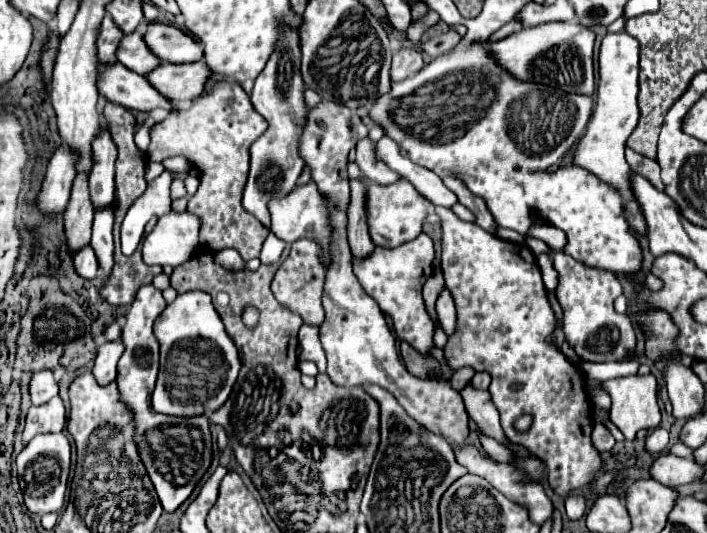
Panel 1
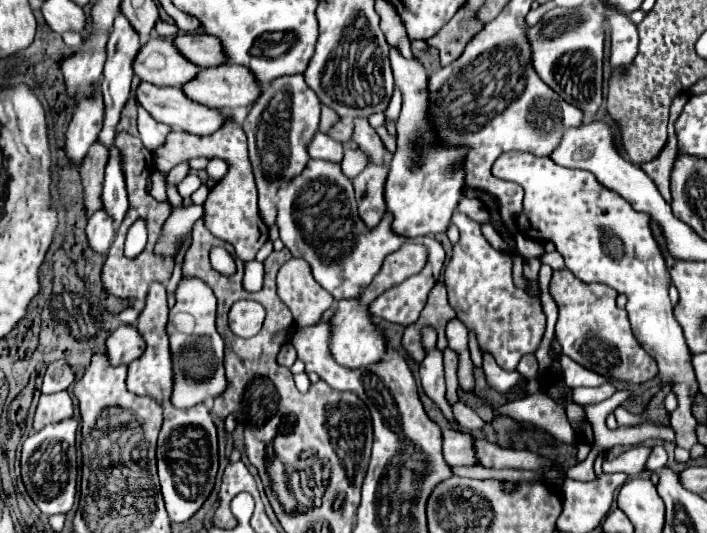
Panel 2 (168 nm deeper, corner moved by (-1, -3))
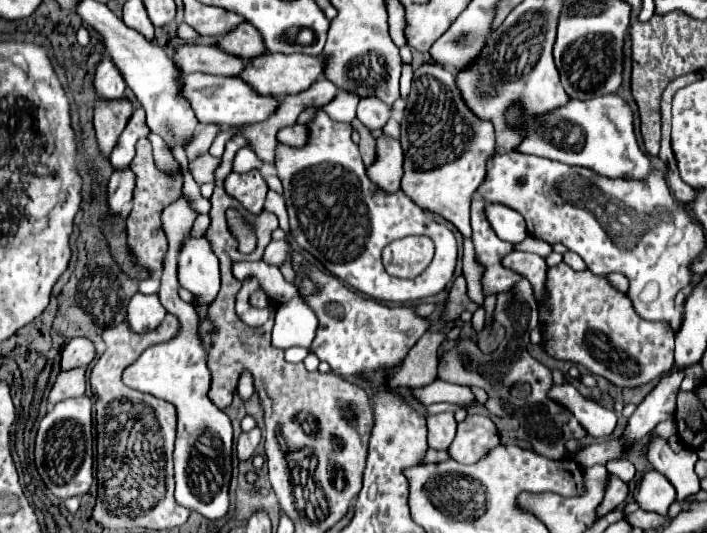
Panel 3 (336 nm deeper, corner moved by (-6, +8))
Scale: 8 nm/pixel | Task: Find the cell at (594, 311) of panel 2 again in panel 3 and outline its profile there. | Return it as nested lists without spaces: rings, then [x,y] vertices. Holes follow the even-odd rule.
[[[559,263],[547,271],[547,291],[549,291],[549,307],[543,313],[545,317],[541,317],[541,325],[543,325],[543,343],[551,357],[579,363],[587,367],[591,373],[601,375],[619,387],[645,385],[655,377],[661,377],[667,369],[671,369],[675,335],[671,335],[665,323],[641,319],[635,313],[631,299],[613,289],[607,277],[593,275],[589,269],[573,271],[567,263]]]

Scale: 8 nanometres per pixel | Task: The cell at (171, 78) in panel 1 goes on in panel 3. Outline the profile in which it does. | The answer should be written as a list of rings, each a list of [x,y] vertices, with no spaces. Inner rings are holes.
[[[265,53],[261,57],[247,59],[245,69],[241,73],[241,79],[249,81],[249,85],[253,85],[253,89],[257,89],[257,93],[271,95],[271,97],[299,93],[301,89],[307,89],[313,81],[317,81],[321,77],[323,77],[323,57],[309,57],[309,55],[299,55],[299,53],[293,53],[293,55]]]

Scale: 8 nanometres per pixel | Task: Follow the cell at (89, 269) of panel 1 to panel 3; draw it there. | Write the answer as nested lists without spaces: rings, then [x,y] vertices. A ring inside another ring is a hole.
[[[131,169],[111,175],[111,179],[107,183],[107,209],[109,209],[109,215],[123,215],[123,209],[131,203],[133,187],[135,187],[135,177],[133,177]]]

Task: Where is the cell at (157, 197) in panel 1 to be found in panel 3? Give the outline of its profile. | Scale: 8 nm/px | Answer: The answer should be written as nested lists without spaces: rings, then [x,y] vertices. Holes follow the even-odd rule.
[[[201,125],[199,127],[197,135],[193,137],[193,141],[185,149],[189,163],[195,161],[199,155],[205,155],[209,151],[209,147],[211,147],[211,143],[213,143],[213,139],[215,139],[217,133],[219,133],[217,125]]]

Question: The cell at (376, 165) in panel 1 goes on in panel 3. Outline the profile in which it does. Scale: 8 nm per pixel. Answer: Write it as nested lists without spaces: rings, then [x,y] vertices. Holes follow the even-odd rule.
[[[367,97],[367,99],[361,99],[359,101],[359,107],[357,107],[357,119],[369,129],[381,129],[387,119],[391,115],[391,107],[377,101],[375,97]]]

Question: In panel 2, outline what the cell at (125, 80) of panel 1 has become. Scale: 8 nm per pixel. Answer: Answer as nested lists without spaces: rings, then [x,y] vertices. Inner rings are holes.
[[[142,82],[138,92],[138,102],[162,124],[168,124],[172,130],[184,130],[184,132],[192,132],[192,134],[212,134],[216,130],[220,130],[228,120],[230,116],[222,114],[220,110],[216,108],[208,108],[204,104],[198,104],[194,100],[190,100],[182,88],[160,88],[160,86],[154,86],[154,84],[148,84],[148,82]]]

